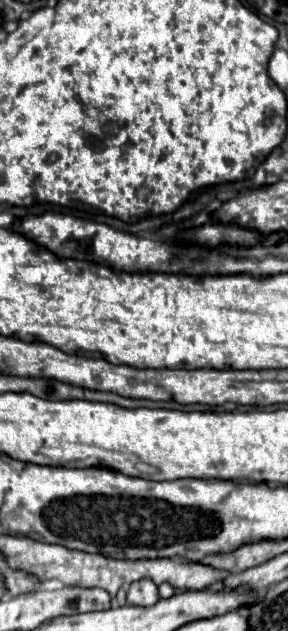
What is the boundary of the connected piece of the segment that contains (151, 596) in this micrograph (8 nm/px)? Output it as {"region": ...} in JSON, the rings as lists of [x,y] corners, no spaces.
{"region":[[[147,578],[133,582],[127,592],[127,602],[133,606],[153,606],[157,600],[159,600],[157,584]]]}

